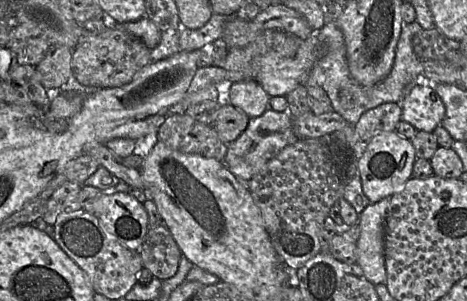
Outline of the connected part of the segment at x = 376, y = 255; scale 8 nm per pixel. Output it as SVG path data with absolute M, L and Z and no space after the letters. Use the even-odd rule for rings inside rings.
M390 198L370 203L359 215L360 235L356 243L357 261L365 277L374 285L386 283L384 226Z

